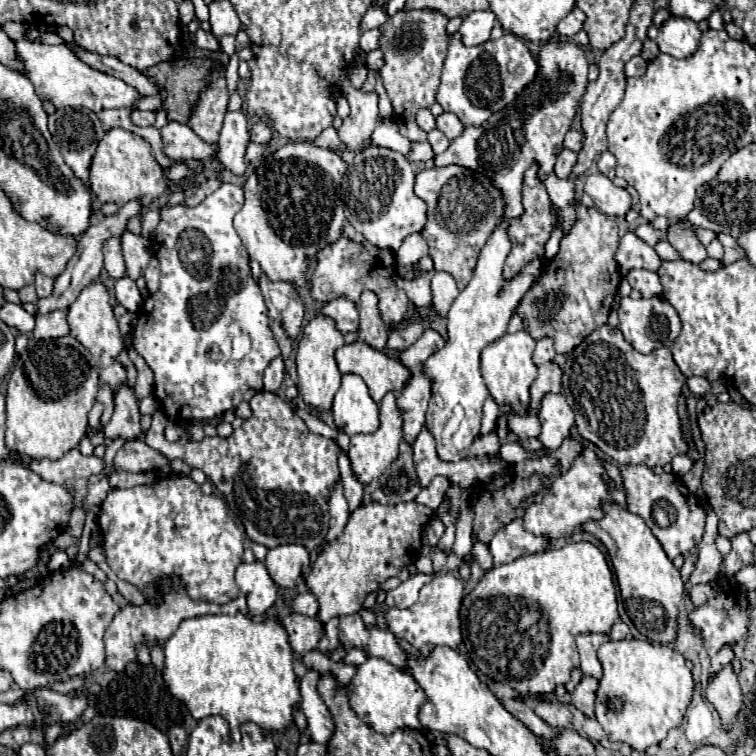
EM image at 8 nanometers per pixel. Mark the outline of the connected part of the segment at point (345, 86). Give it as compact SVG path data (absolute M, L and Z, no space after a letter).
M340 75L340 87L350 103L350 115L338 129L338 137L346 151L358 151L362 143L368 141L376 121L378 121L378 95L360 93L350 85L346 75Z

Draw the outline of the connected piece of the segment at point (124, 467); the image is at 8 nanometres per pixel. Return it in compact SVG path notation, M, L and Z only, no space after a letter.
M142 439L124 443L124 447L114 457L114 469L116 471L132 471L132 473L156 471L168 463L170 463L170 459L166 455L148 447Z

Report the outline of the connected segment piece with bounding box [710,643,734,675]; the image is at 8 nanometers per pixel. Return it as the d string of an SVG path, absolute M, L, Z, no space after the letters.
M734 643L724 645L714 657L712 657L712 667L710 667L710 675L716 675L716 671L720 671L724 665L728 665L734 659Z

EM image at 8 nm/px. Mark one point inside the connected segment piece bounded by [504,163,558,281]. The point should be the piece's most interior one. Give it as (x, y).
(529, 232)

